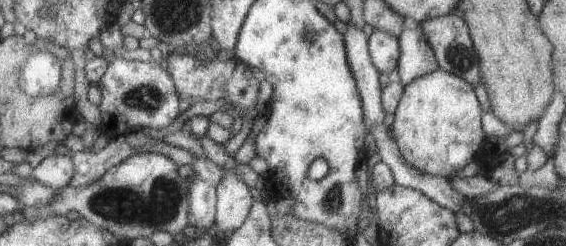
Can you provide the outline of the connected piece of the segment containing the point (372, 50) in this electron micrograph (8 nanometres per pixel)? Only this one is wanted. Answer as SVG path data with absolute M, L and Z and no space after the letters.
M375 30L367 37L368 54L375 69L387 76L396 71L398 64L398 41L391 34Z

